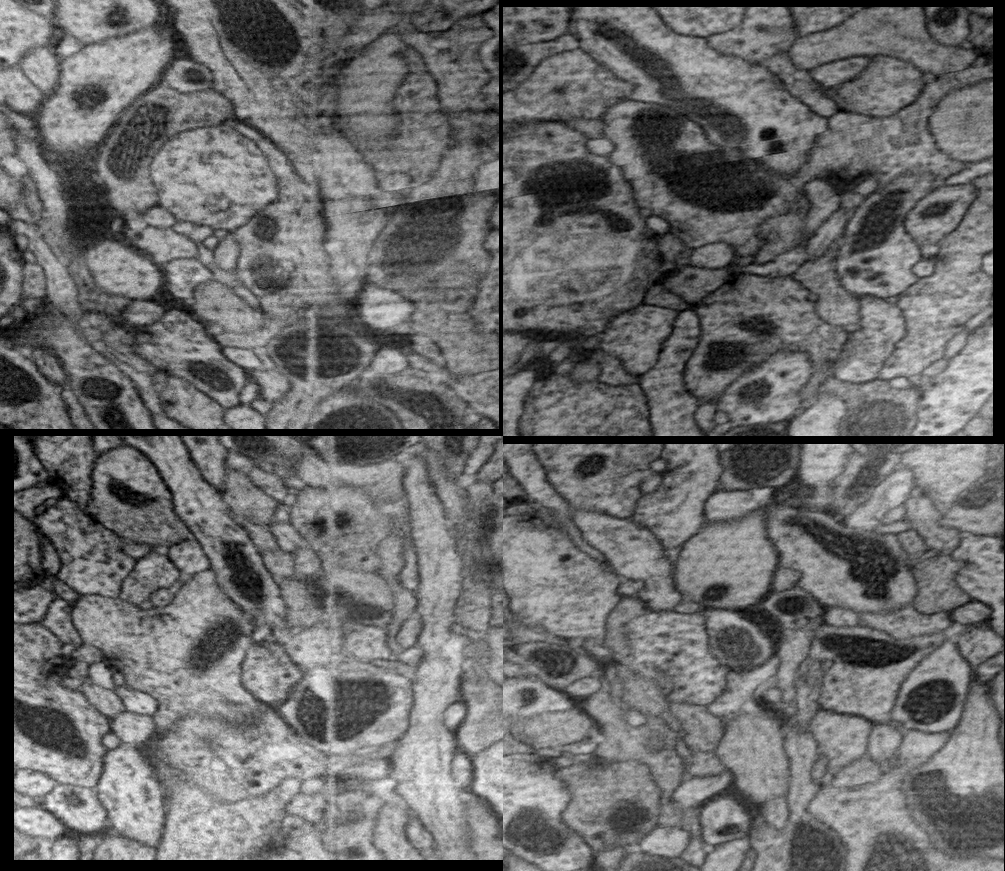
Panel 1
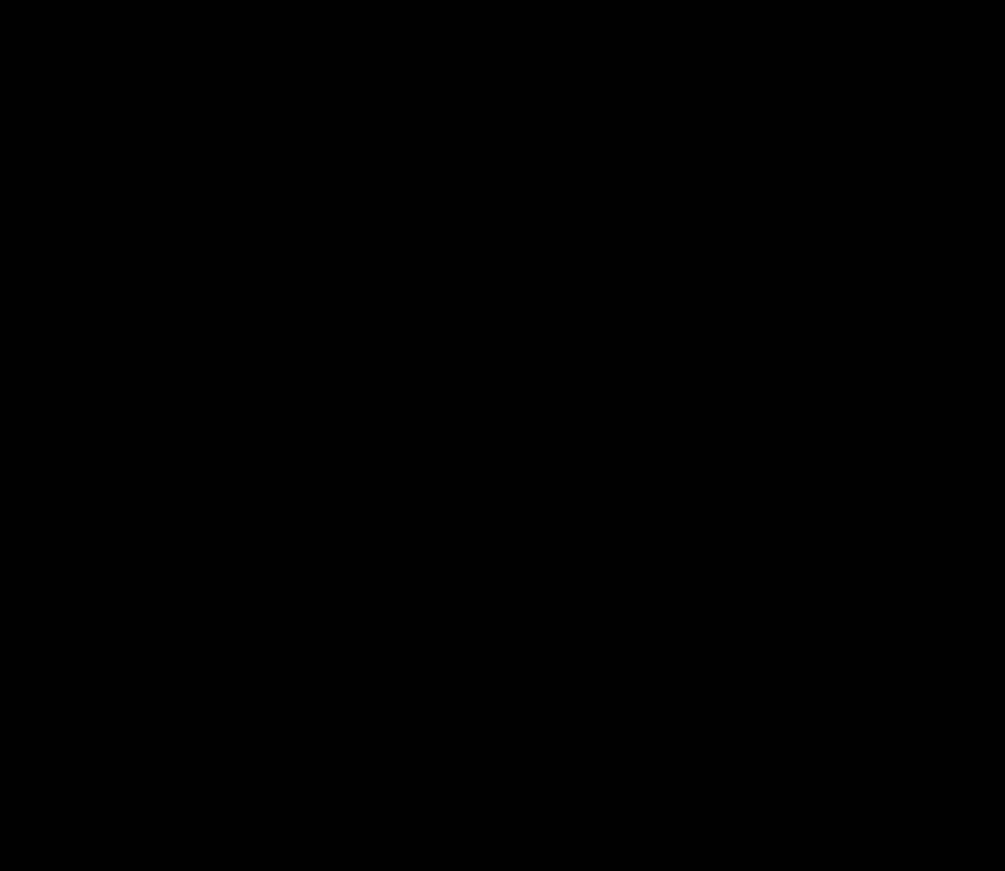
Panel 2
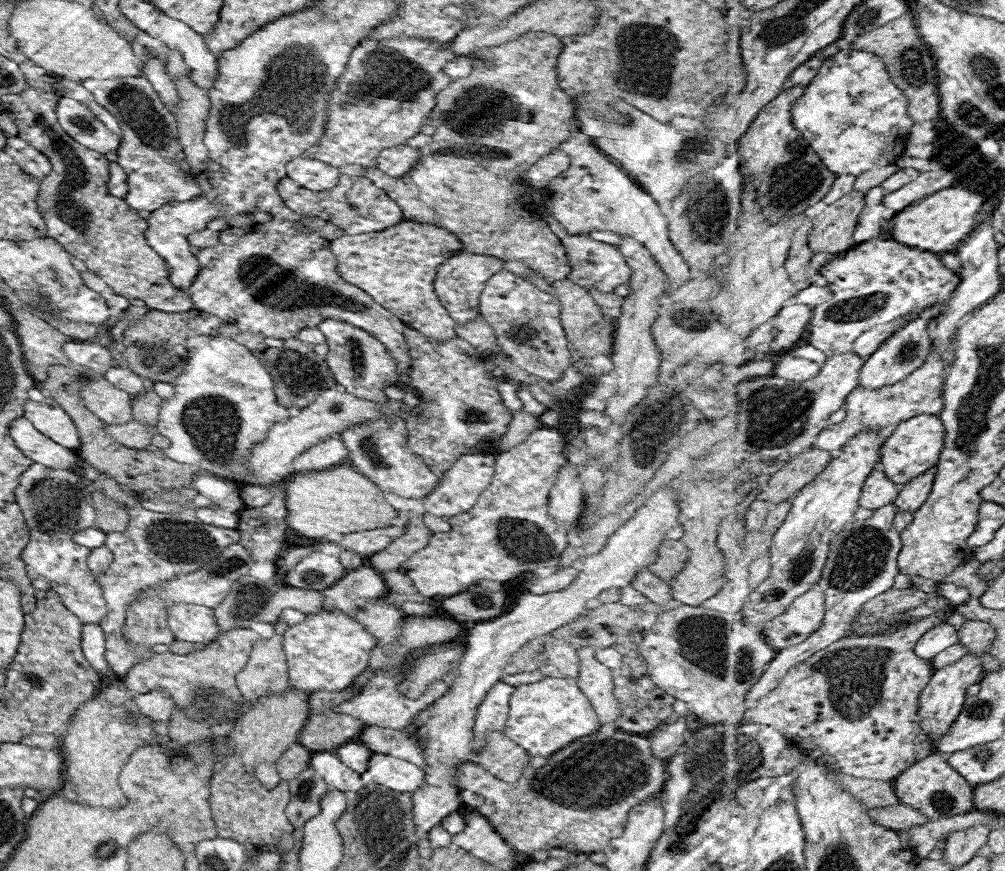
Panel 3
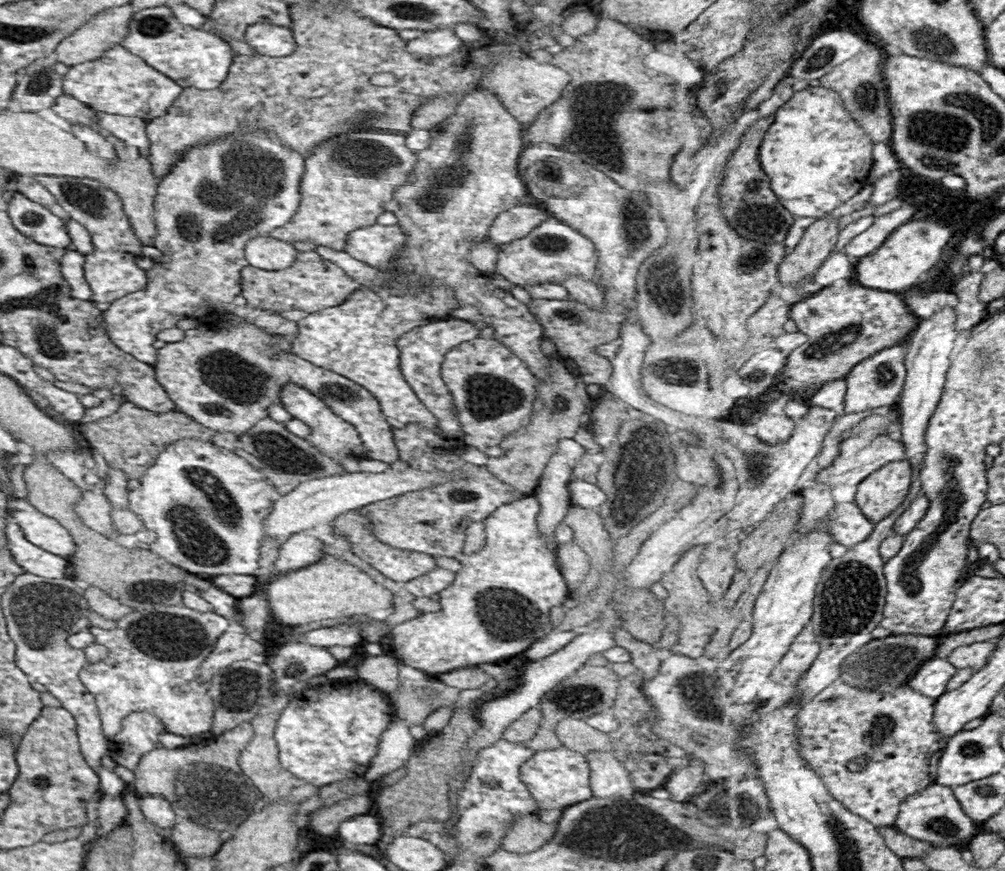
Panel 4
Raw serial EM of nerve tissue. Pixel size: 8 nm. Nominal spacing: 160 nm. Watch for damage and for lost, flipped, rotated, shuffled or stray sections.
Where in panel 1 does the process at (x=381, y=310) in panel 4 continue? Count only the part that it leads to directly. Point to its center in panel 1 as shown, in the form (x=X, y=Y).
(x=637, y=338)

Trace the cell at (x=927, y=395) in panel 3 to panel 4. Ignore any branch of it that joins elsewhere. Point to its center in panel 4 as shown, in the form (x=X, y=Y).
(x=864, y=448)

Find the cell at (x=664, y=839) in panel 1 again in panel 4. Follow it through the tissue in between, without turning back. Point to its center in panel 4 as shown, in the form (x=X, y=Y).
(x=415, y=855)

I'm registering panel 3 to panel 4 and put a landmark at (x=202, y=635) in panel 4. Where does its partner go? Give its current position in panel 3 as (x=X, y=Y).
(x=213, y=544)

